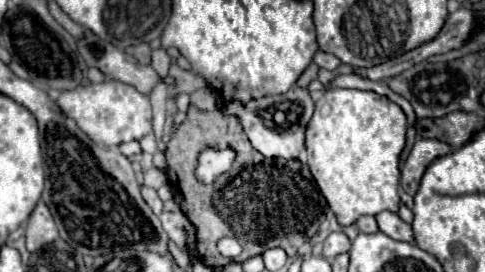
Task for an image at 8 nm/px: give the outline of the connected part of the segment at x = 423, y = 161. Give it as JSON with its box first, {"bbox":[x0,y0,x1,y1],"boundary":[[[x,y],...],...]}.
{"bbox":[401,139,451,195],"boundary":[[[419,139],[415,141],[407,161],[401,167],[401,189],[409,195],[415,195],[421,183],[425,169],[437,159],[451,153],[451,147],[437,139]]]}

